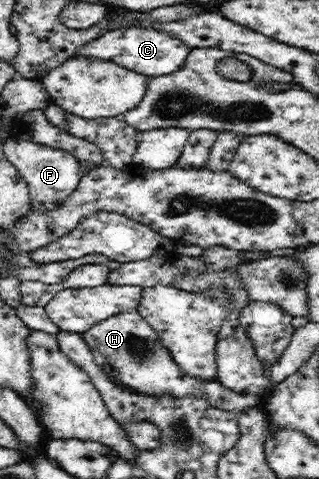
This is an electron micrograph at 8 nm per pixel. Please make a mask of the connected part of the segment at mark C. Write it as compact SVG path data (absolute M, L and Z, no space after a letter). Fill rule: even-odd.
M132 26L130 29L111 31L111 33L93 37L88 43L78 47L74 51L74 56L113 61L122 67L155 78L178 71L184 65L190 52L191 49L187 48L184 42L170 34Z

